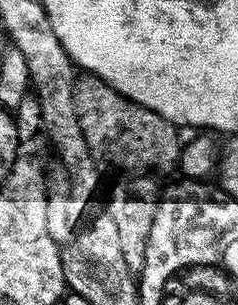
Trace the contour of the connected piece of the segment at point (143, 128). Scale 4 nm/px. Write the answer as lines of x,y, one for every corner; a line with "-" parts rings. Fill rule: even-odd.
81,72
77,76
74,83
74,103
82,135
86,135
86,147
90,147
90,155
101,171
113,169
116,175
135,175
151,171
161,175
160,173
168,173
179,166
182,140
180,141
179,135
176,134
179,133
177,126
162,115
126,99
126,95
114,91
114,87
110,87
110,83
106,83
98,75

